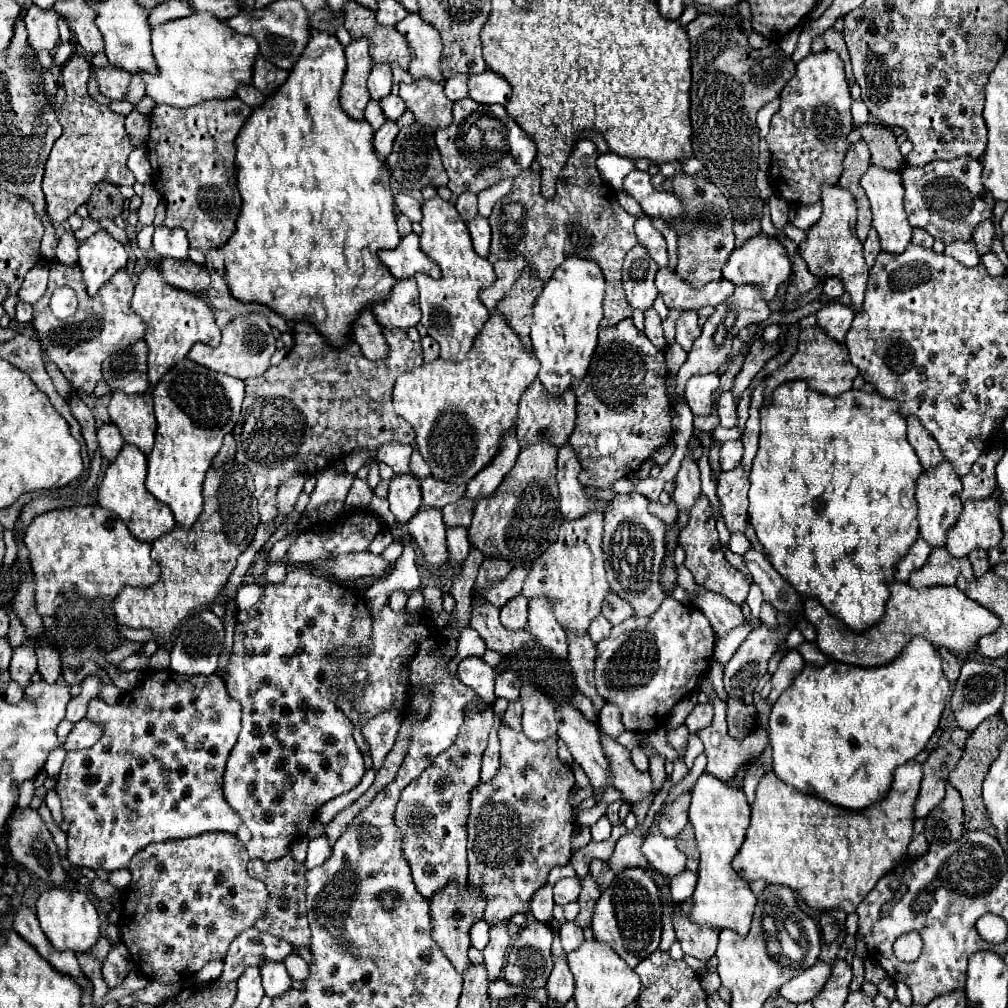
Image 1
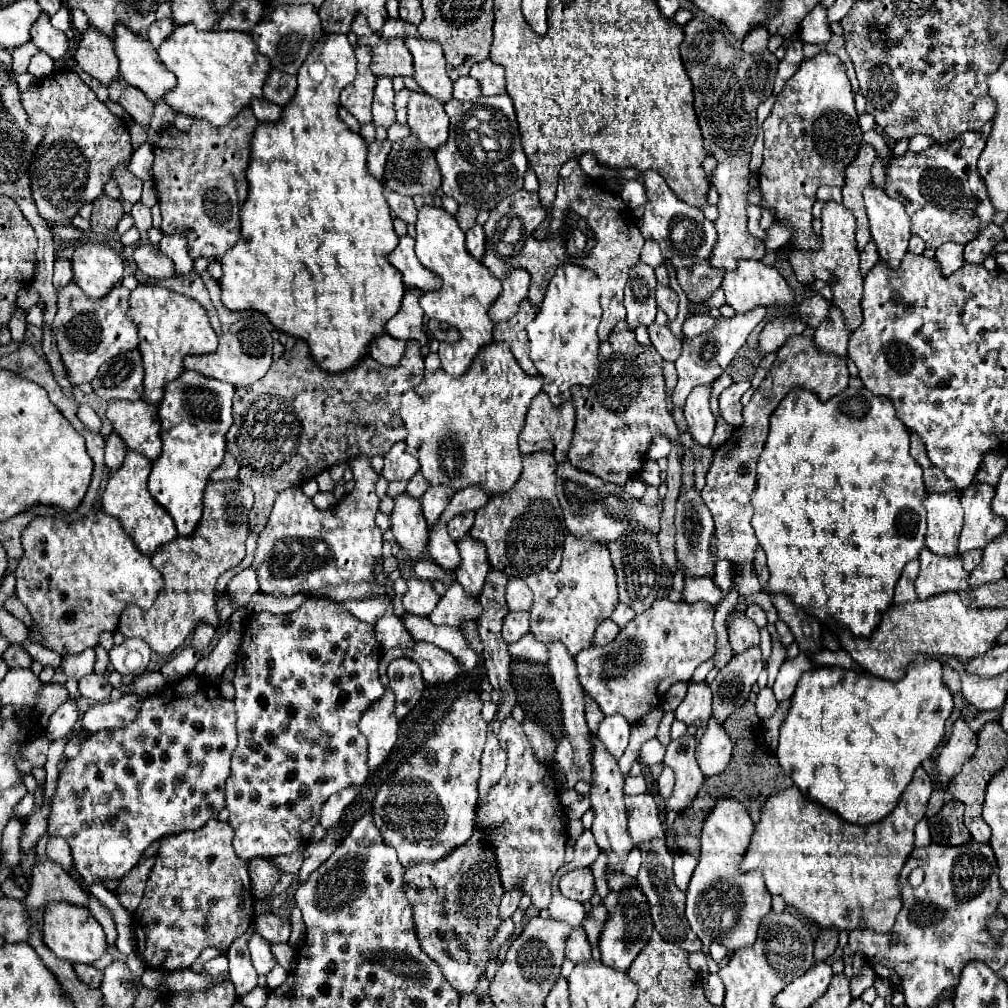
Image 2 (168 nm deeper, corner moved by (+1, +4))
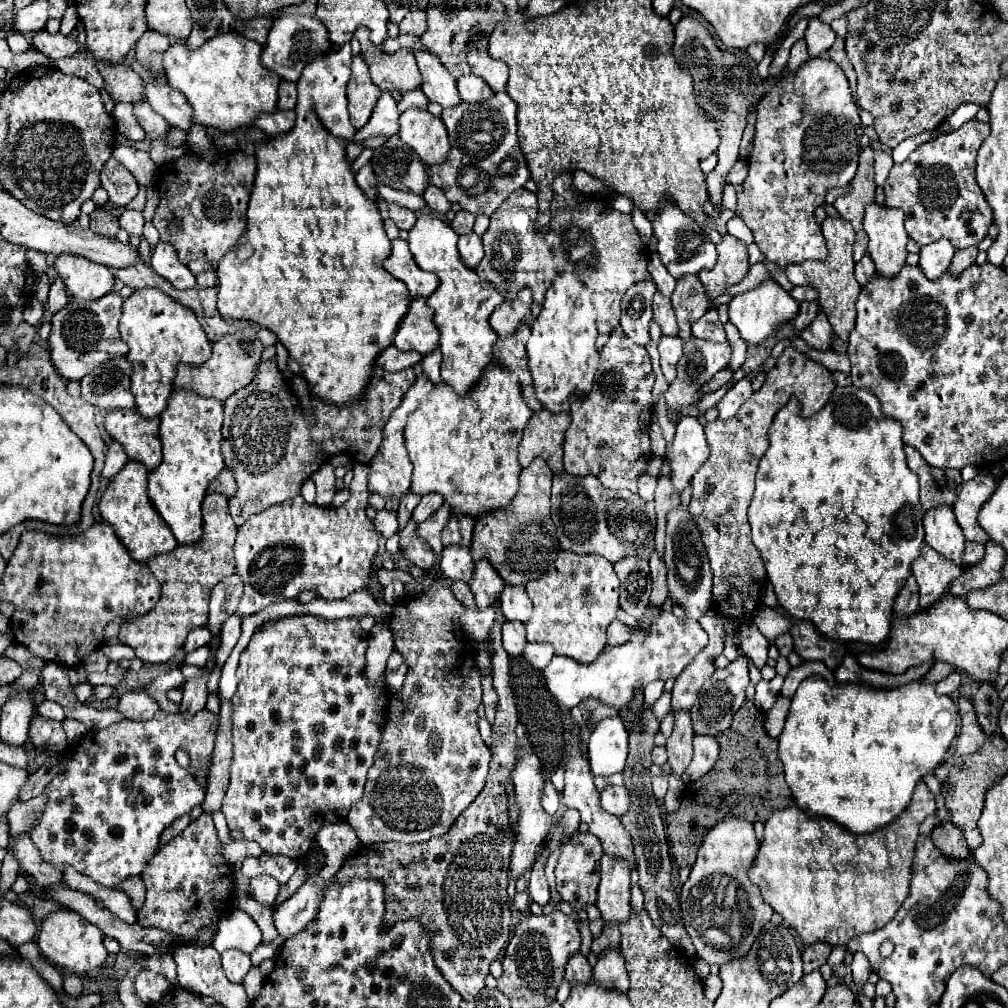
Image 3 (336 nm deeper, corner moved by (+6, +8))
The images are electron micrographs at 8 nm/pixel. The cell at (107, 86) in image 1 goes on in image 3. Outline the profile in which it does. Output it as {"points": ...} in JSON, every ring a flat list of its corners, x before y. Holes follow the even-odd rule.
{"points":[[146,101,134,103,134,115,136,115,138,123,142,125,142,129,146,131,148,139,166,139,170,125]]}

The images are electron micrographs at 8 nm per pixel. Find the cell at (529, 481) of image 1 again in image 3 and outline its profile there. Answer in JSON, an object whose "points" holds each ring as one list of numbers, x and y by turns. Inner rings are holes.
{"points":[[534,459,530,467,520,473,520,489,508,509,486,513,476,519,470,553,474,563,488,559,506,585,526,585,530,579,542,577,552,569,556,553,560,551,556,529,550,517,550,487,552,471,544,459]]}

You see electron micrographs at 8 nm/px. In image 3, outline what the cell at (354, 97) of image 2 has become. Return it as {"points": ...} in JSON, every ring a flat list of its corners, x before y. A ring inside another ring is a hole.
{"points":[[356,55,352,59,352,77,348,81,348,109,350,121,356,129,368,123,378,97,380,89,372,83,364,57]]}

